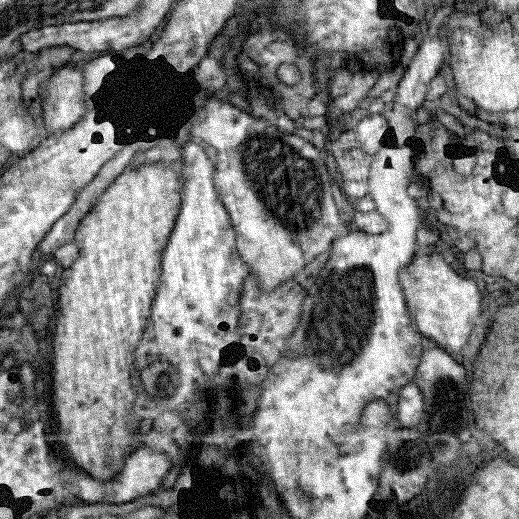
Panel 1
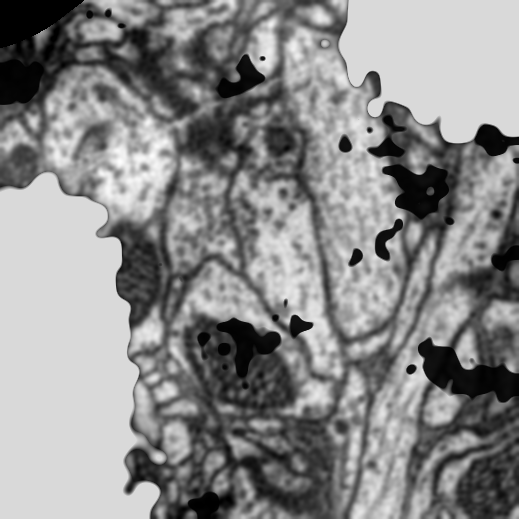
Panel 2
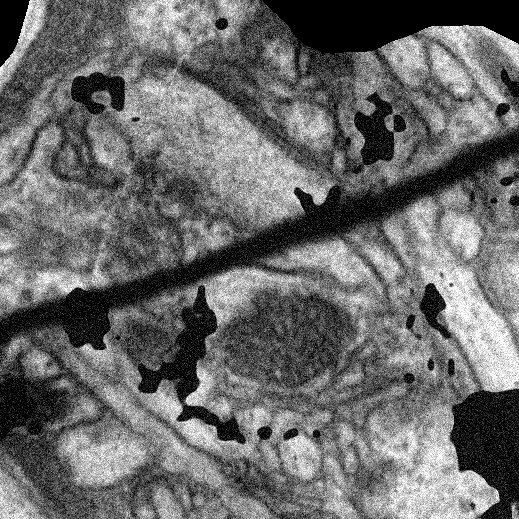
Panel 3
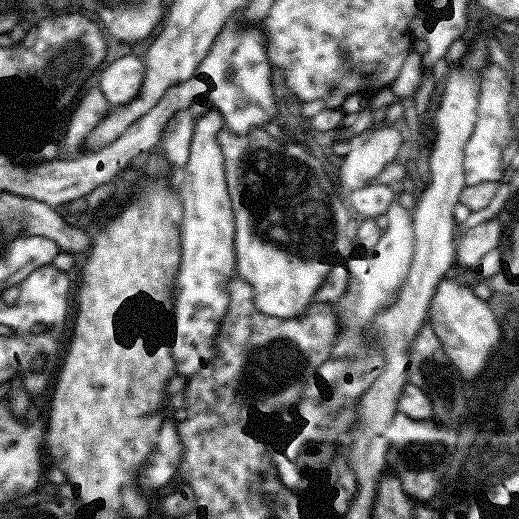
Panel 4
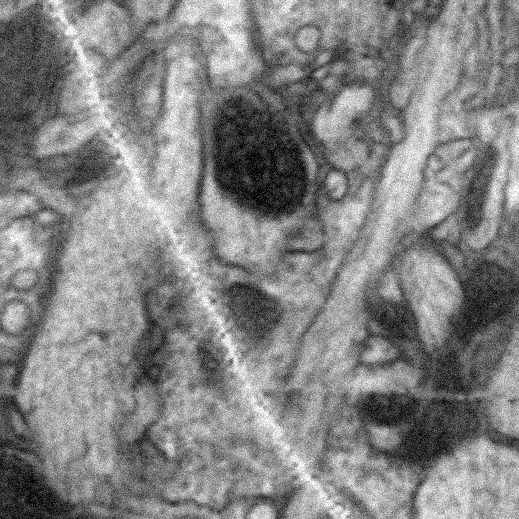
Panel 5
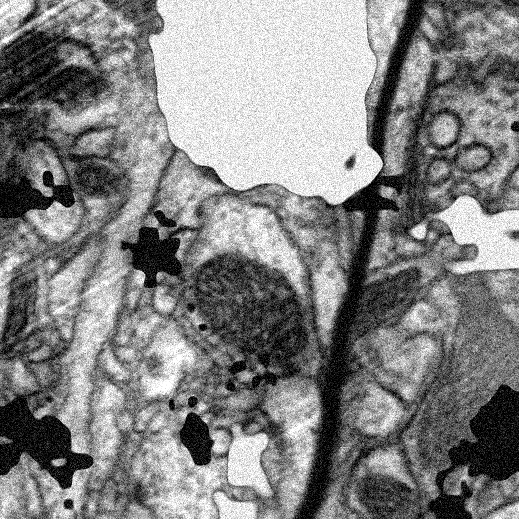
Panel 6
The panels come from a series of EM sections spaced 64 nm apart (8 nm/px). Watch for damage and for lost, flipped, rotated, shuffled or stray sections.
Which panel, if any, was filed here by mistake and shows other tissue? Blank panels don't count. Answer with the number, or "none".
none

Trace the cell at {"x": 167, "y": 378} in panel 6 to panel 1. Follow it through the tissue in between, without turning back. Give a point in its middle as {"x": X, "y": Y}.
{"x": 374, "y": 129}

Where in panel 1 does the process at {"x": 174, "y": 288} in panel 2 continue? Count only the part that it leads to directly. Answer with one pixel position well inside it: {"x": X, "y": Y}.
{"x": 310, "y": 273}

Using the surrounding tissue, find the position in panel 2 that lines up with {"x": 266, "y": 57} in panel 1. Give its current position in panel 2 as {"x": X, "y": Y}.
{"x": 303, "y": 480}

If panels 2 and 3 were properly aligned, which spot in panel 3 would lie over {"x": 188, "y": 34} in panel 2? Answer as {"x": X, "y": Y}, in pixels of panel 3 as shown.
{"x": 43, "y": 181}

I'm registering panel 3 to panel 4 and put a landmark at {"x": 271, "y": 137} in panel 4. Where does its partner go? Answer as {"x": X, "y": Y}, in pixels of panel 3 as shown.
{"x": 345, "y": 353}

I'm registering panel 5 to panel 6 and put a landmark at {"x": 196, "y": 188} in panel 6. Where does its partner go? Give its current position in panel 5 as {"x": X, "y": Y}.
{"x": 290, "y": 290}

